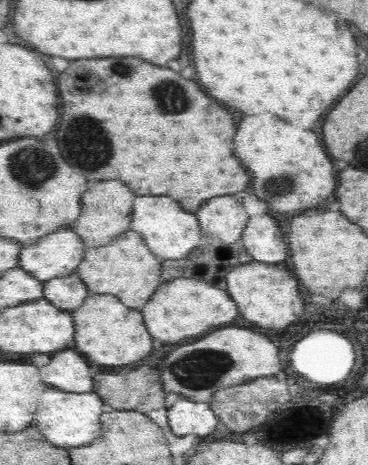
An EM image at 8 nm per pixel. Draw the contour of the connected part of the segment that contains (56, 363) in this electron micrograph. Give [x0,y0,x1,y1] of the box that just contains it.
[38,349,93,393]

